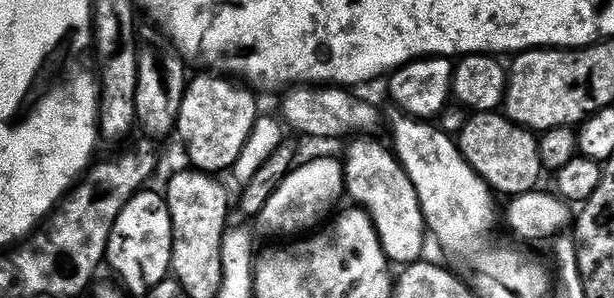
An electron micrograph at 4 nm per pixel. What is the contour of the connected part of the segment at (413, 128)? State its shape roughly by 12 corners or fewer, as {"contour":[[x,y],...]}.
{"contour":[[434,122],[395,123],[393,151],[447,256],[496,234],[496,196]]}

